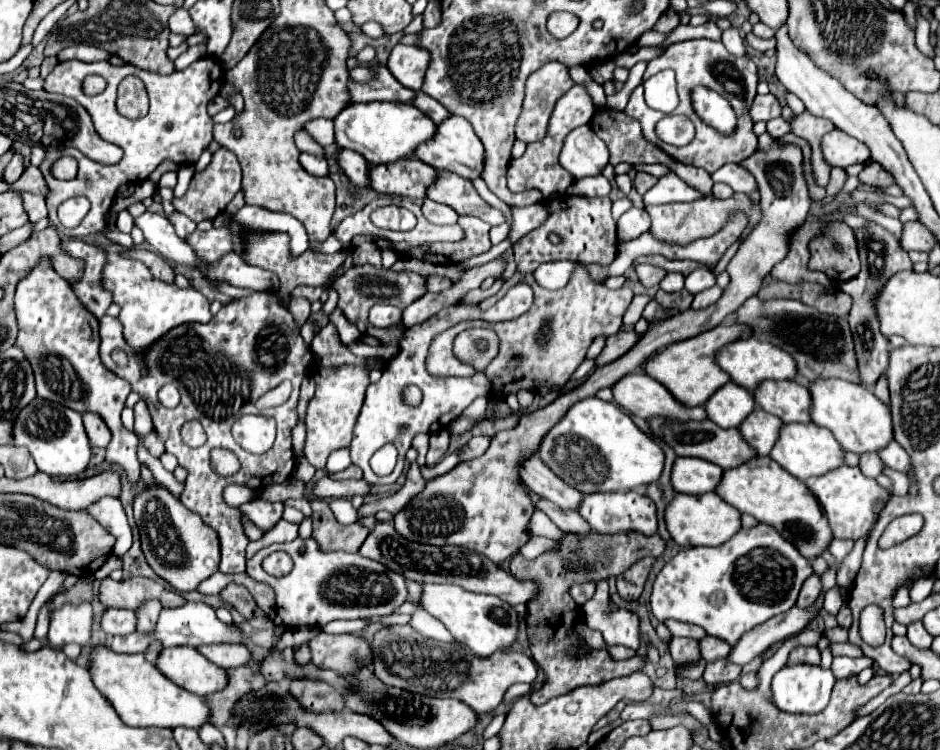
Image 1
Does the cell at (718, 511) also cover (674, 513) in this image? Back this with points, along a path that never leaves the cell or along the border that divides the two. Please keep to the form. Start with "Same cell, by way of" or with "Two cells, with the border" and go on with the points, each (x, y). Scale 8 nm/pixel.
Same cell, by way of (699, 517)

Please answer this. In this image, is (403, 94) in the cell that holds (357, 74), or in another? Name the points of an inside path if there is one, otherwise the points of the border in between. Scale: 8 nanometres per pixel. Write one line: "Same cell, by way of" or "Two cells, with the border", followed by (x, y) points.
Two cells, with the border (351, 80), (355, 80), (360, 84), (367, 84), (368, 82), (373, 81), (373, 79), (377, 77), (376, 66)

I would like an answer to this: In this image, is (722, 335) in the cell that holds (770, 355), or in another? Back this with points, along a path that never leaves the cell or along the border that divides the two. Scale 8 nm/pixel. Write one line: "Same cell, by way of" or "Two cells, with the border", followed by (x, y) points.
Two cells, with the border (731, 381), (730, 374), (718, 366), (716, 356), (724, 346), (729, 346), (738, 340), (754, 335)

